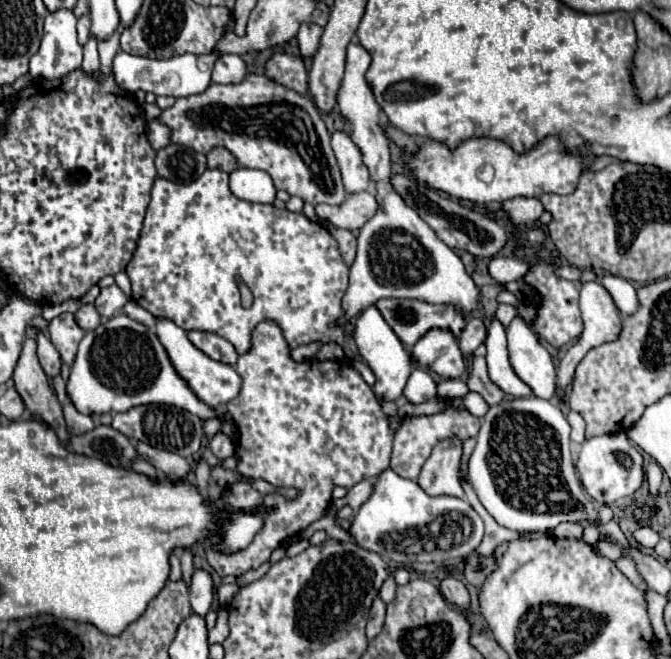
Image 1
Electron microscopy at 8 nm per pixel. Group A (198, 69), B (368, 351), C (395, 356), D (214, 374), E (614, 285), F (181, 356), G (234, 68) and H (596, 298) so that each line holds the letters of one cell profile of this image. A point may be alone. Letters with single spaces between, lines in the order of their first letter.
A
B C
D F
E
G
H

